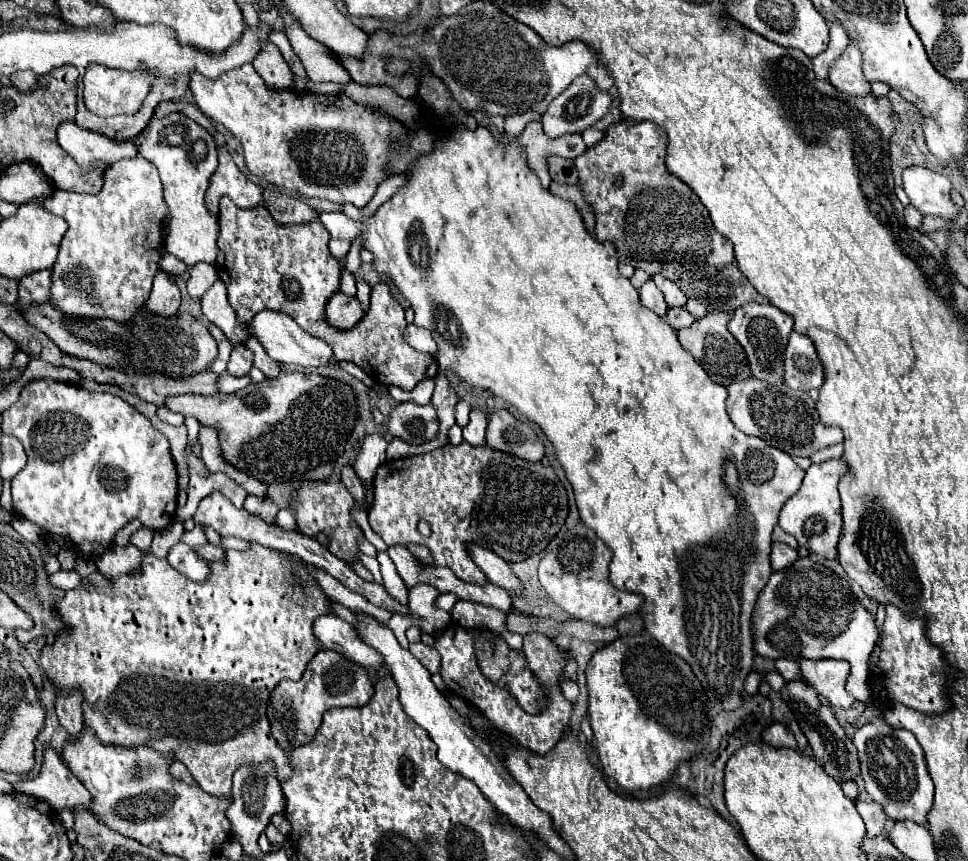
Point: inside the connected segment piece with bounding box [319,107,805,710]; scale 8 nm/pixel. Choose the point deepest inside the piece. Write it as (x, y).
(522, 301)

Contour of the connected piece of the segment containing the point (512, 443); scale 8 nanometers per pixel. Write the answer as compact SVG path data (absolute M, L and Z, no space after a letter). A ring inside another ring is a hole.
M499 408L491 414L487 424L487 444L529 462L539 462L545 456L545 446L531 424L517 420L507 408Z

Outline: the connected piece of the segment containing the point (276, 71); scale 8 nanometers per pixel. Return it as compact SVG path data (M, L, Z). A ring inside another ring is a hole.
M265 42L261 52L257 54L257 58L253 60L253 66L257 70L257 74L265 80L265 84L269 88L277 88L277 90L289 90L295 86L293 82L293 72L287 66L287 62L283 60L279 48L271 42Z

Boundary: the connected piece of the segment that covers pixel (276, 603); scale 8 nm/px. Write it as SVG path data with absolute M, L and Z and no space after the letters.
M251 544L251 550L237 552L229 550L227 552L227 562L211 564L211 576L205 582L191 582L183 574L179 574L165 558L157 558L153 554L143 556L141 568L137 576L119 576L119 578L107 578L101 572L93 572L87 578L91 582L91 588L77 586L69 590L59 604L59 612L63 614L63 620L71 626L67 634L59 634L53 644L45 644L41 652L41 666L45 668L45 674L51 678L51 682L57 688L57 694L67 694L73 690L83 690L85 702L83 702L83 720L95 728L97 738L101 742L113 742L113 744L123 744L123 746L139 746L147 744L163 754L173 752L179 762L183 762L193 778L199 782L199 786L217 796L217 798L229 798L231 790L231 776L241 764L259 764L265 760L273 760L277 764L277 776L279 780L291 776L291 766L289 758L285 752L277 746L275 738L271 738L271 728L267 720L267 704L271 690L281 682L281 678L295 678L299 680L301 674L305 672L307 662L319 652L315 634L311 630L313 620L321 614L329 614L329 602L325 592L319 588L319 584L309 576L309 572L303 568L297 556L281 556L275 550L263 548L259 544Z

